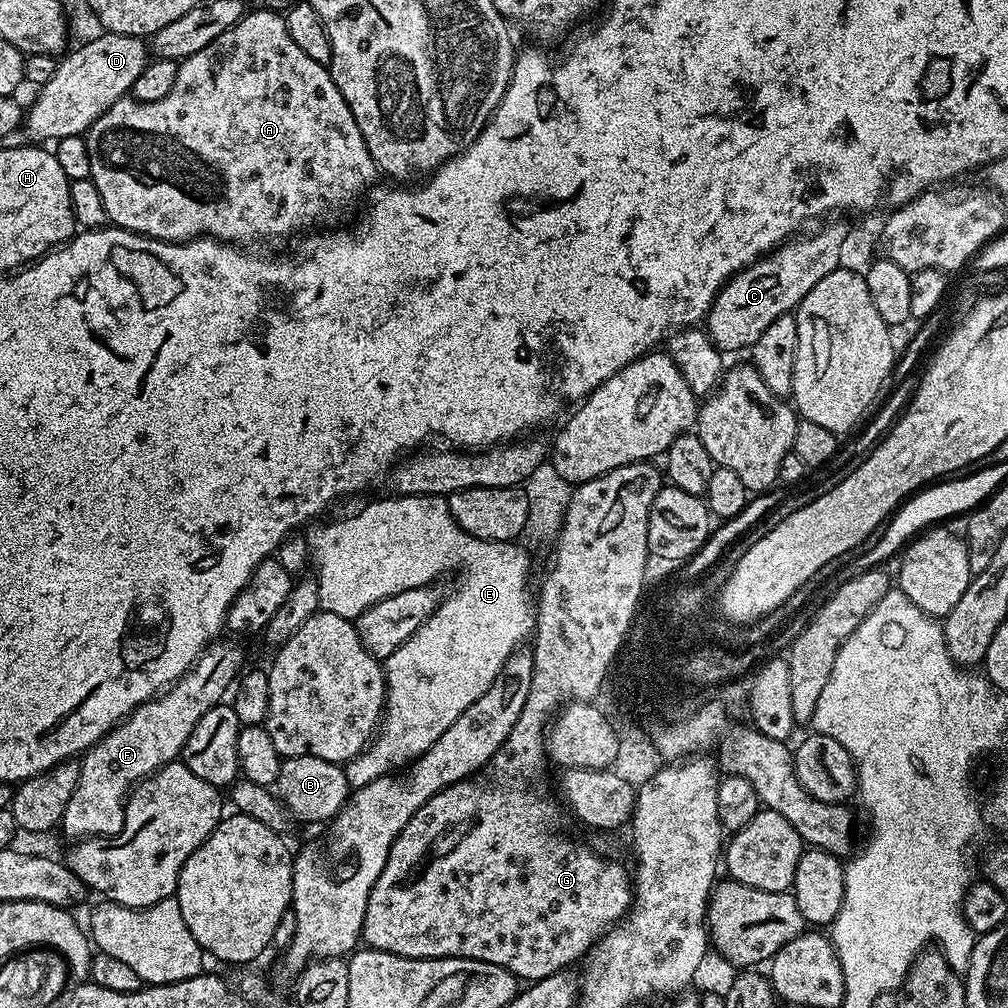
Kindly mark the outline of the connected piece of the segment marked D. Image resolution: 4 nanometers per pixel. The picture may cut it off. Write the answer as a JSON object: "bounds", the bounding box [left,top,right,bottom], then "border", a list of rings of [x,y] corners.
{"bounds":[26,30,149,142],"border":[[[107,30],[99,34],[101,36],[86,41],[81,48],[74,49],[72,53],[69,51],[63,57],[65,60],[57,63],[54,78],[37,91],[40,93],[32,109],[29,107],[26,112],[26,130],[31,137],[38,136],[42,142],[55,142],[87,133],[94,121],[114,106],[114,102],[125,99],[131,93],[138,74],[142,74],[149,62],[149,45],[139,36]]]}

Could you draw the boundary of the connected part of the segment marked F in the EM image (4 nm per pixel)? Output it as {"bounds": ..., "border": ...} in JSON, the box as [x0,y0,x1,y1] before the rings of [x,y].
{"bounds":[58,643,245,841],"border":[[[209,643],[199,660],[192,665],[191,672],[180,677],[167,690],[137,706],[127,718],[111,728],[93,748],[88,749],[79,757],[78,786],[74,786],[74,794],[70,794],[70,803],[66,805],[66,814],[58,825],[59,831],[62,830],[69,836],[69,841],[87,840],[90,836],[117,836],[124,825],[124,802],[129,792],[141,780],[154,775],[162,766],[173,763],[183,753],[186,738],[190,738],[190,730],[194,730],[198,718],[202,718],[206,710],[221,703],[229,695],[230,689],[235,685],[245,667],[244,652],[236,644],[220,643]]]}

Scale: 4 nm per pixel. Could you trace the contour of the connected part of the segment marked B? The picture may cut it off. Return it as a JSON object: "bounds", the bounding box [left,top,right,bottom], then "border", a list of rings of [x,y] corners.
{"bounds":[274,756,350,825],"border":[[[289,756],[281,759],[274,792],[287,809],[289,817],[305,820],[308,824],[323,825],[331,822],[342,810],[350,795],[350,785],[347,771],[339,764],[313,756]]]}

